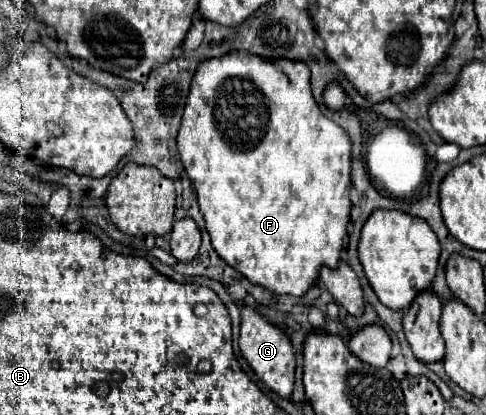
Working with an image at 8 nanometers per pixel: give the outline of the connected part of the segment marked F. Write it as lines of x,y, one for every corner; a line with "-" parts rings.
230,52
220,58
202,60
190,82
190,92
186,98
186,108
180,122
176,144
178,144
180,160
186,168
186,174
192,180
192,186
196,190
200,212
206,220
206,230
212,238
214,250
224,262
228,262
234,270
244,274
252,284
260,284
274,294
300,296
300,294
306,294
308,286
316,282
320,266
336,268
338,258
340,258
338,252
344,246
342,240
346,236
346,222
350,218
350,206
352,206
346,192
346,186
350,184
350,138
336,122
326,120
326,116
320,112
310,92
310,70
304,62
282,58
282,72
280,72
274,62
256,54

